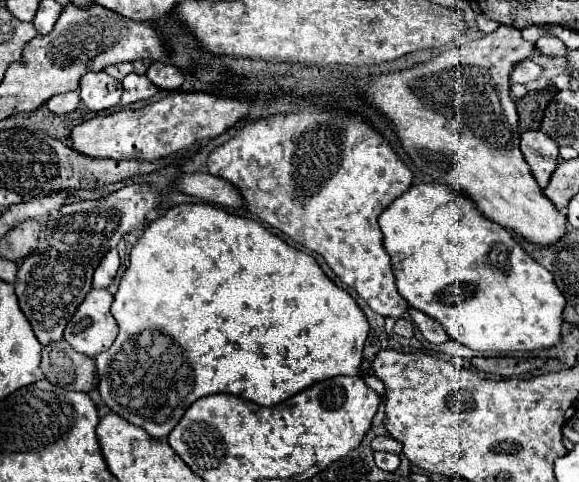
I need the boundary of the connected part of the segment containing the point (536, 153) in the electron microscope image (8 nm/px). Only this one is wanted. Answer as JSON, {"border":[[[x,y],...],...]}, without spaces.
{"border":[[[542,131],[522,133],[520,149],[540,187],[546,187],[558,165],[558,143]]]}

